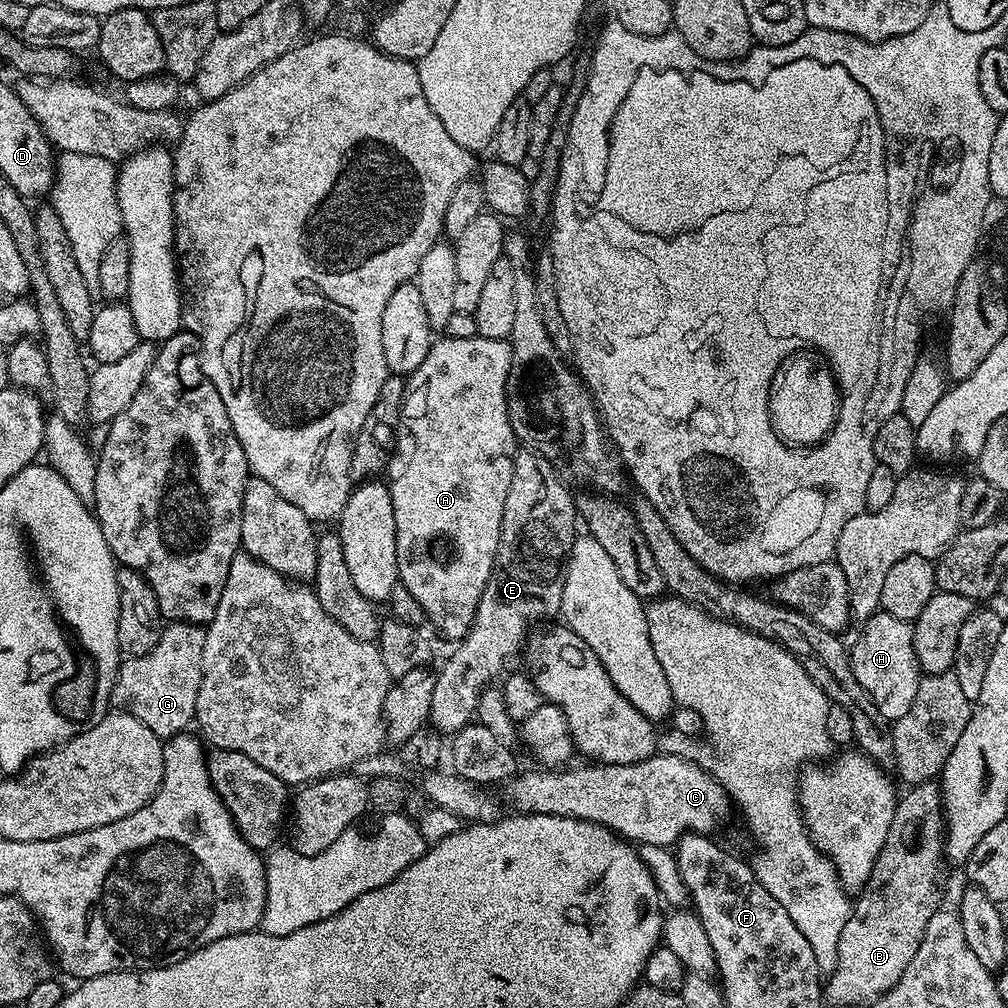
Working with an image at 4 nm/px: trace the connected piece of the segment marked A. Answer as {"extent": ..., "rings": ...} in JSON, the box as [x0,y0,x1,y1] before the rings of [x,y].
{"extent":[386,335,518,642],"rings":[[[445,335],[443,339],[437,339],[433,343],[422,366],[418,366],[418,370],[414,370],[412,375],[407,377],[404,405],[400,407],[400,418],[403,431],[405,428],[409,438],[412,439],[412,448],[406,449],[404,453],[402,453],[403,451],[399,453],[399,456],[401,455],[400,465],[397,468],[392,466],[387,469],[386,483],[394,506],[398,582],[402,586],[406,586],[406,590],[410,590],[410,594],[414,594],[414,599],[422,606],[429,625],[433,624],[446,639],[452,640],[451,642],[459,642],[464,639],[471,628],[471,623],[474,622],[475,611],[478,610],[479,599],[482,598],[482,590],[486,590],[486,582],[492,573],[502,530],[502,510],[506,506],[506,494],[510,491],[512,463],[518,451],[518,441],[507,414],[507,382],[512,365],[511,343],[508,340],[482,338],[477,335],[470,338],[454,338]]]}

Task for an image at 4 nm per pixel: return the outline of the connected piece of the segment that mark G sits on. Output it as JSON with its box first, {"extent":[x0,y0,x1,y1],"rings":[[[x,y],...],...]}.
{"extent":[111,622,206,741],"rings":[[[172,622],[158,638],[158,646],[150,654],[129,656],[121,663],[111,703],[121,712],[129,712],[138,722],[150,726],[154,734],[166,741],[185,731],[193,723],[198,702],[198,686],[202,686],[202,646],[206,646],[204,628],[198,624]]]}

